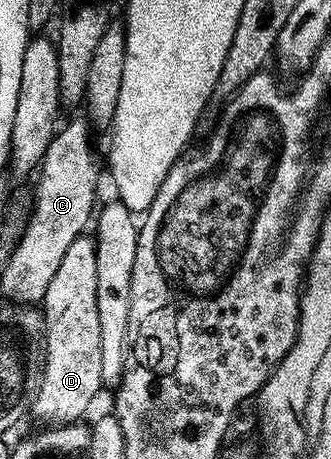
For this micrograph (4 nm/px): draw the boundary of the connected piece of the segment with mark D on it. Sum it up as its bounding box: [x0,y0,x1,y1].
[30,236,102,424]

